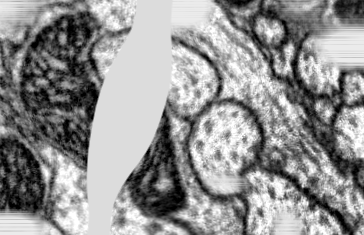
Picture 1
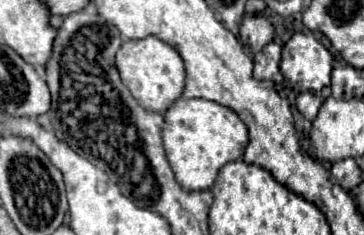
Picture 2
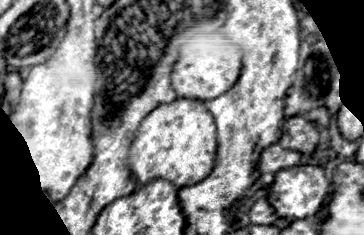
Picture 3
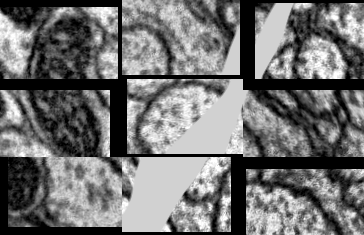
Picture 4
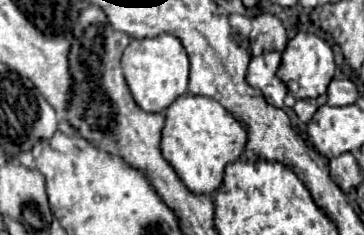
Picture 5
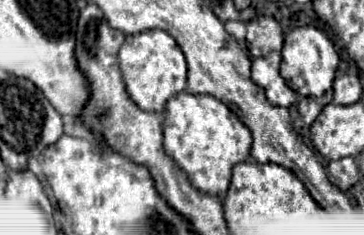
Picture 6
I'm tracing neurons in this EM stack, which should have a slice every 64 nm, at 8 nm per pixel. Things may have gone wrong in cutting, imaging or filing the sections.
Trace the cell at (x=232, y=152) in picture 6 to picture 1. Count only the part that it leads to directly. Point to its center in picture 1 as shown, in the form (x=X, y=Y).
(x=221, y=138)

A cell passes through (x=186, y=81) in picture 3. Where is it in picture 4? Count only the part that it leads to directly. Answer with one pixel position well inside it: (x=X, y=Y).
(x=136, y=58)

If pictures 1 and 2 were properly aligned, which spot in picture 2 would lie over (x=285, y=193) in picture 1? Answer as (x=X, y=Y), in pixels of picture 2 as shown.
(x=258, y=187)

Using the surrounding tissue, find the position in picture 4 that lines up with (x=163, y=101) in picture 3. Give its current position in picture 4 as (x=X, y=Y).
(x=141, y=111)

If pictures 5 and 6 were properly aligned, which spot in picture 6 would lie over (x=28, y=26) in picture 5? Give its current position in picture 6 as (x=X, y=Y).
(x=32, y=31)

